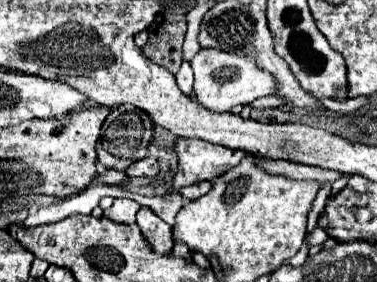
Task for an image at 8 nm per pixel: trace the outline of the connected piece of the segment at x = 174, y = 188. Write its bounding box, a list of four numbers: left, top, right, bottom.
[166,138,246,194]

